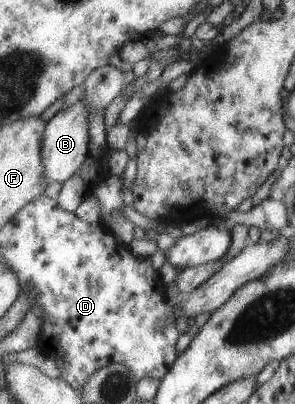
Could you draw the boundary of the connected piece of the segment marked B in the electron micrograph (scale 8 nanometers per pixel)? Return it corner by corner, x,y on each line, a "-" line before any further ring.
80,100
74,106
65,107
63,111
55,114
49,121
47,131
44,133
43,140
43,162
44,162
44,176
48,178
48,184
52,182
66,182
68,178
72,178
74,174
78,173
82,162
86,161
89,152
90,144
90,124
88,124
88,106
84,100

